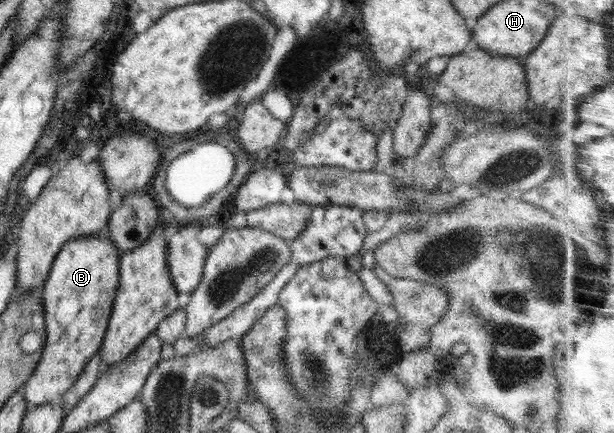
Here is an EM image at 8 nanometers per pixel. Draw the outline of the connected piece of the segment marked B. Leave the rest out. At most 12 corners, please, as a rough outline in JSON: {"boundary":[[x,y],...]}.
{"boundary":[[61,247],[41,296],[42,355],[21,388],[62,402],[100,349],[121,255]]}

